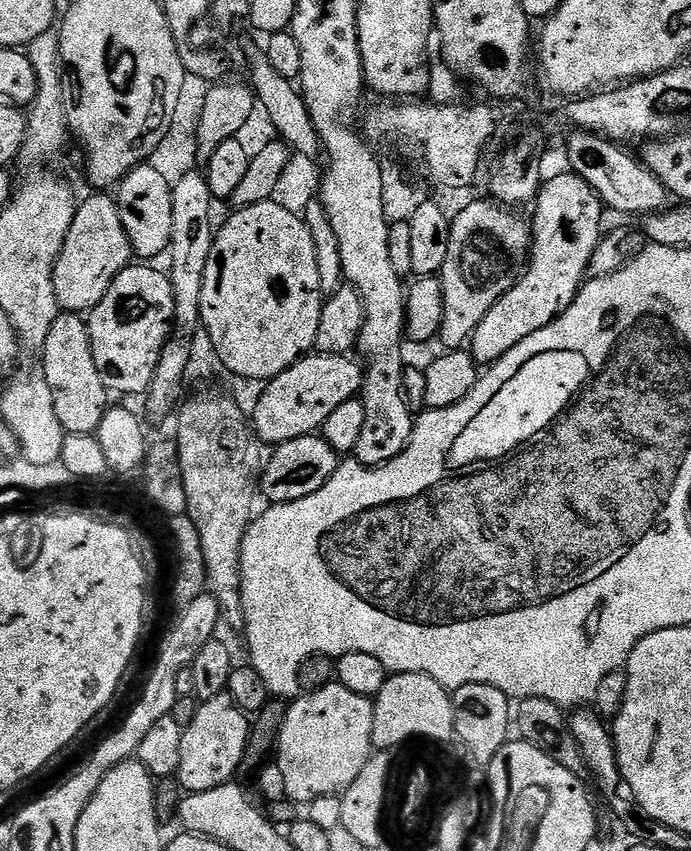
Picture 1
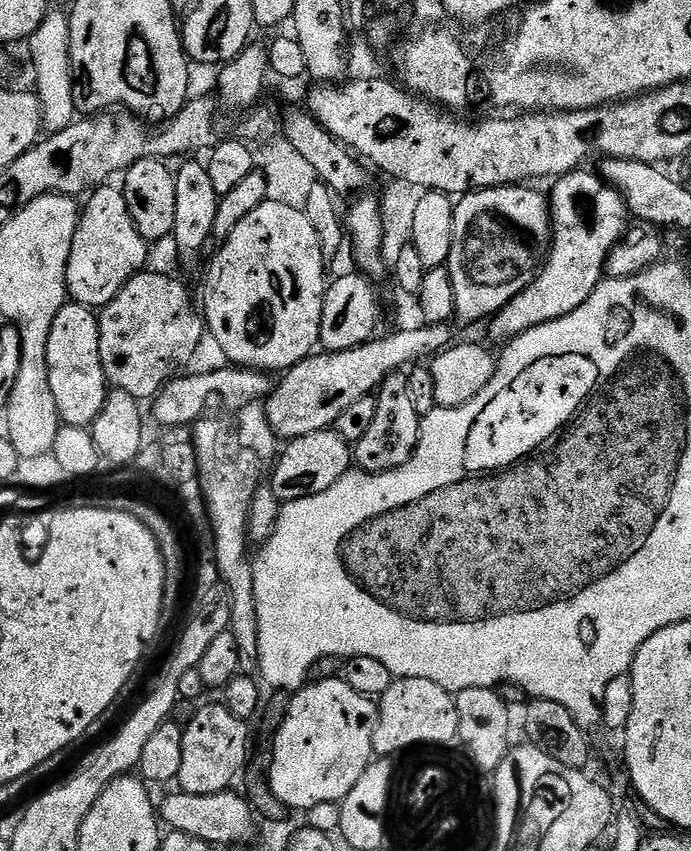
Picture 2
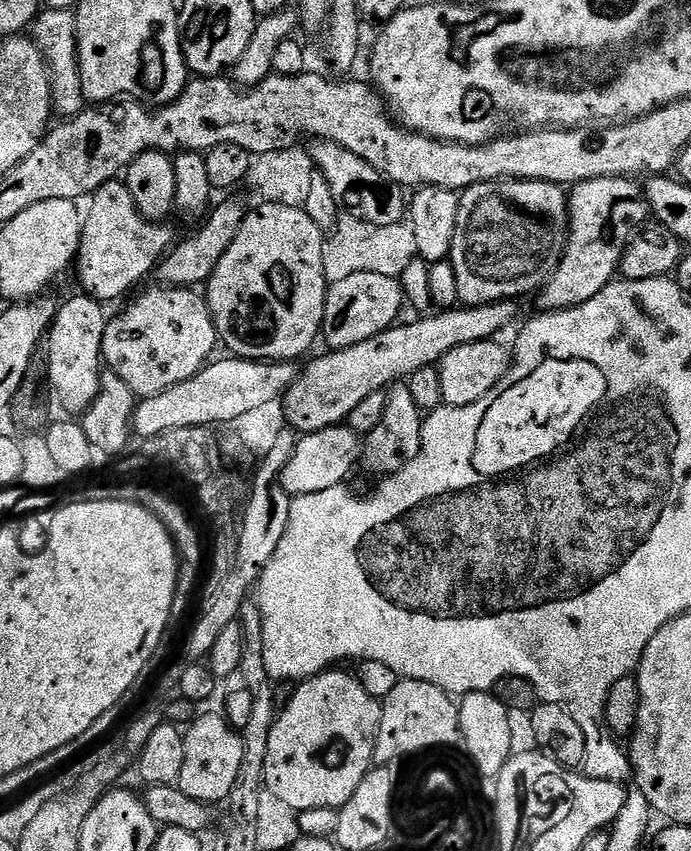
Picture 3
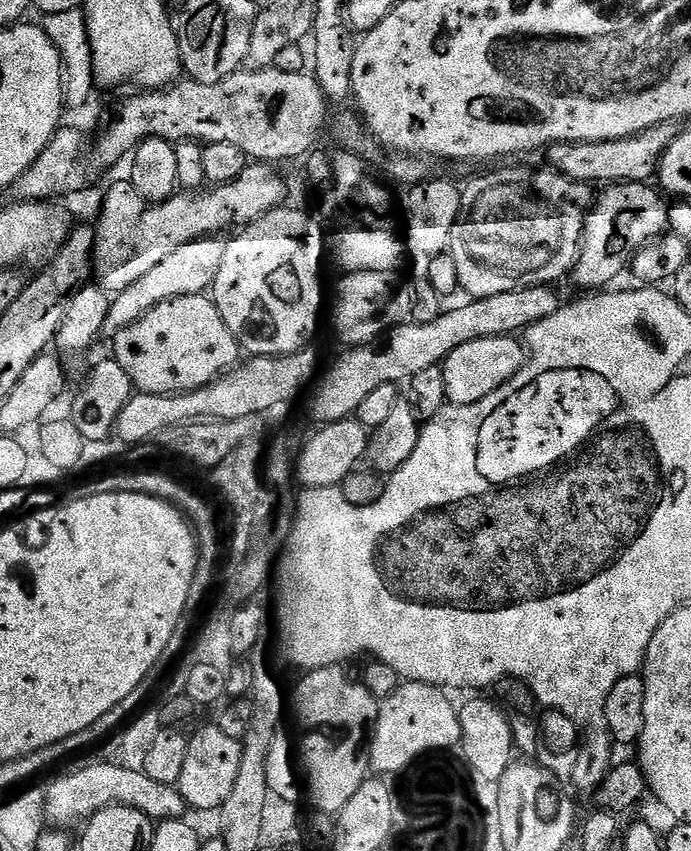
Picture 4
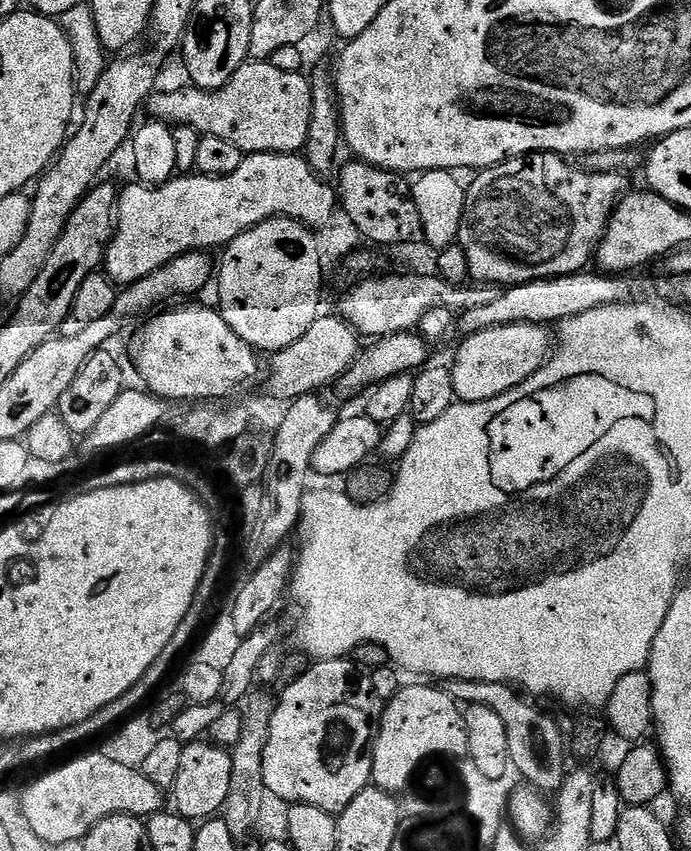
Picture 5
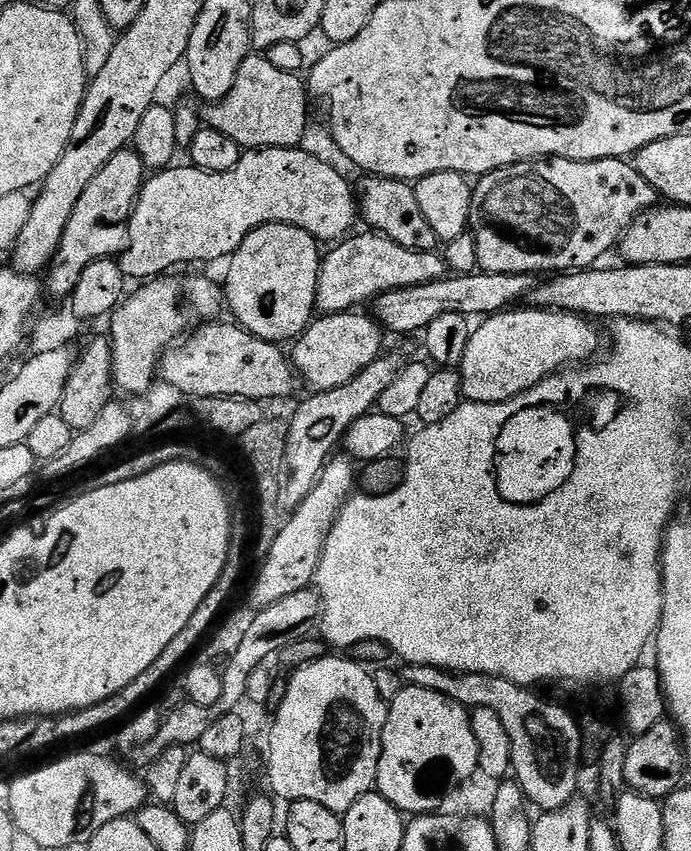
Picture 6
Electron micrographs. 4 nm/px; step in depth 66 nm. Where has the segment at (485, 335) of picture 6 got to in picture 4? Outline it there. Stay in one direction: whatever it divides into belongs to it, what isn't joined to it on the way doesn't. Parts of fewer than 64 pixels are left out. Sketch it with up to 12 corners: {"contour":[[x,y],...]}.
{"contour":[[515,335],[458,346],[442,365],[448,404],[482,402],[524,366]]}

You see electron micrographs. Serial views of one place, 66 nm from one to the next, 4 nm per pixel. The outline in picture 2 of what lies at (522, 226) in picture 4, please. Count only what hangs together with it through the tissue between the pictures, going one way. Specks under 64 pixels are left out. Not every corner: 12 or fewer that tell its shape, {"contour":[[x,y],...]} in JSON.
{"contour":[[549,197],[455,201],[457,321],[487,321],[552,247]]}

